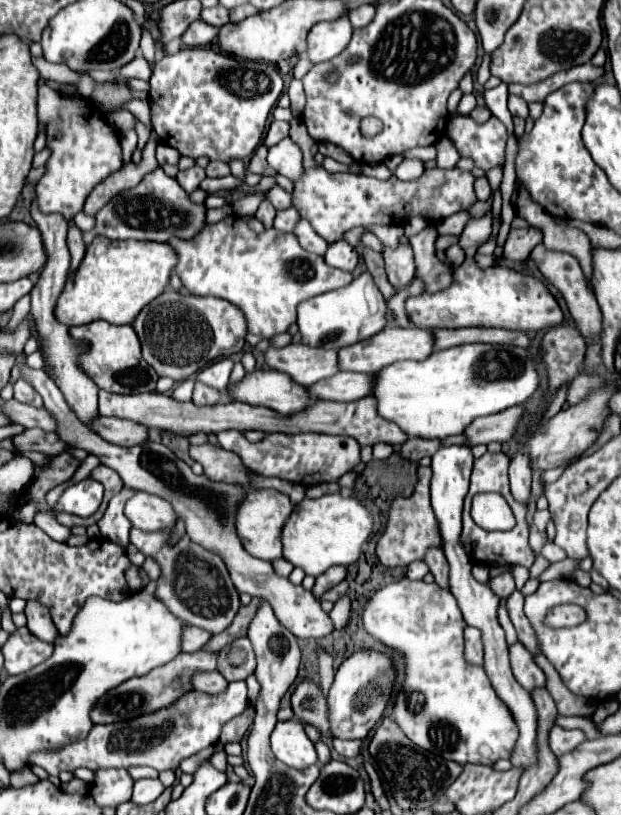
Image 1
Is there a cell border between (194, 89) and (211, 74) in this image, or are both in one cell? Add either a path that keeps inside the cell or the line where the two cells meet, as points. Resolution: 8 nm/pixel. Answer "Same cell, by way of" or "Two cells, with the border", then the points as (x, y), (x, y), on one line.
Same cell, by way of (190, 85)

